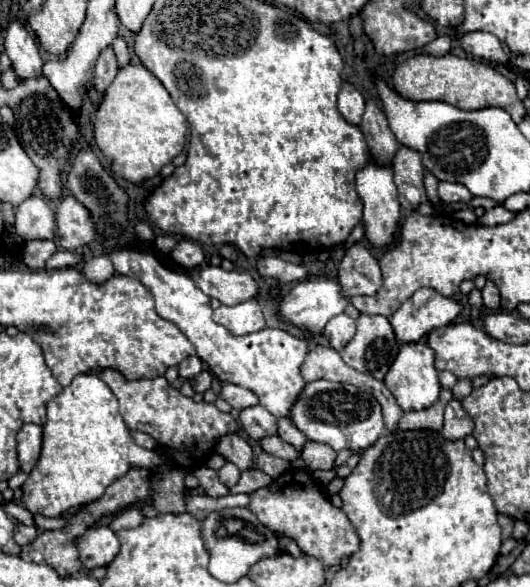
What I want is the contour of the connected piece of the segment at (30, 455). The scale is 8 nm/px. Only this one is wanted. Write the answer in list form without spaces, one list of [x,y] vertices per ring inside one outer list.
[[[24,424],[16,436],[16,446],[18,446],[18,460],[20,460],[20,470],[30,472],[34,464],[38,462],[40,456],[40,446],[42,446],[42,426],[38,424]]]

